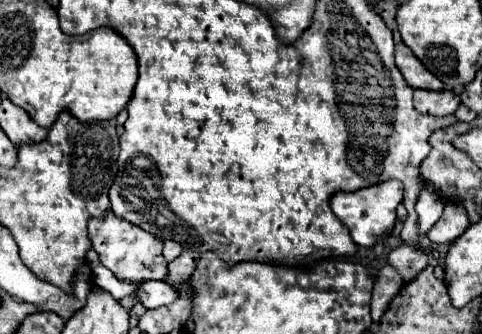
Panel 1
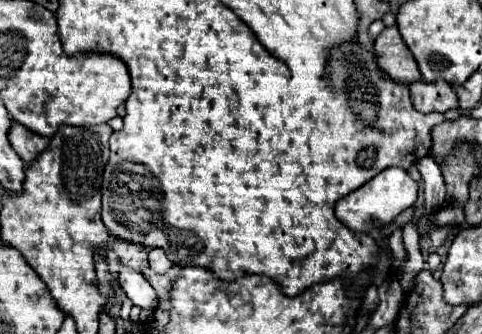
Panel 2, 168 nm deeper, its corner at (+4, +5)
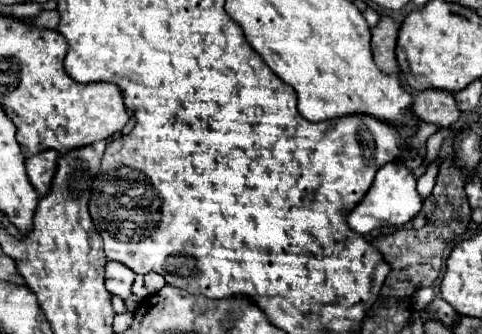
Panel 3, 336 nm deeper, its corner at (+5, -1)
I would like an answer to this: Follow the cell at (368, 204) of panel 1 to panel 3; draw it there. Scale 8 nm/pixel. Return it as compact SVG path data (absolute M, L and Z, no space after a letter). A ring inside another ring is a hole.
M389 162L379 168L373 186L365 194L365 198L349 212L347 224L357 234L367 234L379 226L403 226L421 210L421 198L417 194L415 176L405 168L403 162Z

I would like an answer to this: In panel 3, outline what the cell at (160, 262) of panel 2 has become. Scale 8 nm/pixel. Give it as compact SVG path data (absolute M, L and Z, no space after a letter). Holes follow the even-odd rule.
M149 272L149 274L145 274L145 288L149 290L149 294L159 292L163 286L165 286L165 280L163 280L161 274L157 274L157 272Z

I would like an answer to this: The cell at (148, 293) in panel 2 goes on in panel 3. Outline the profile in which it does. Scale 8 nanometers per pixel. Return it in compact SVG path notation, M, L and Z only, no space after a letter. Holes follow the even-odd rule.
M107 262L107 266L105 266L105 286L111 294L127 300L133 294L131 292L133 280L135 280L133 270L123 266L121 262Z

